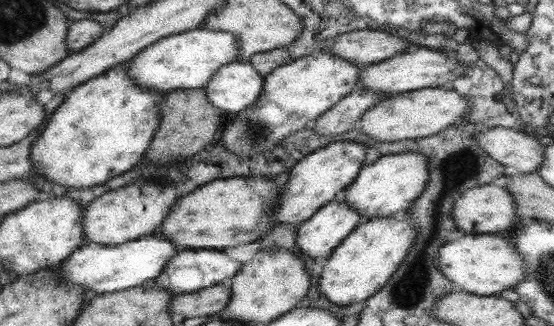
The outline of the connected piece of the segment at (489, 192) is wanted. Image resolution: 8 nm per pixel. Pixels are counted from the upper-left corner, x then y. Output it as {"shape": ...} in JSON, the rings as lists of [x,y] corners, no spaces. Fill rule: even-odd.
{"shape":[[[493,184],[473,187],[464,192],[453,203],[453,215],[455,223],[465,233],[503,233],[503,229],[513,225],[515,219],[515,200],[505,188],[495,187]]]}

